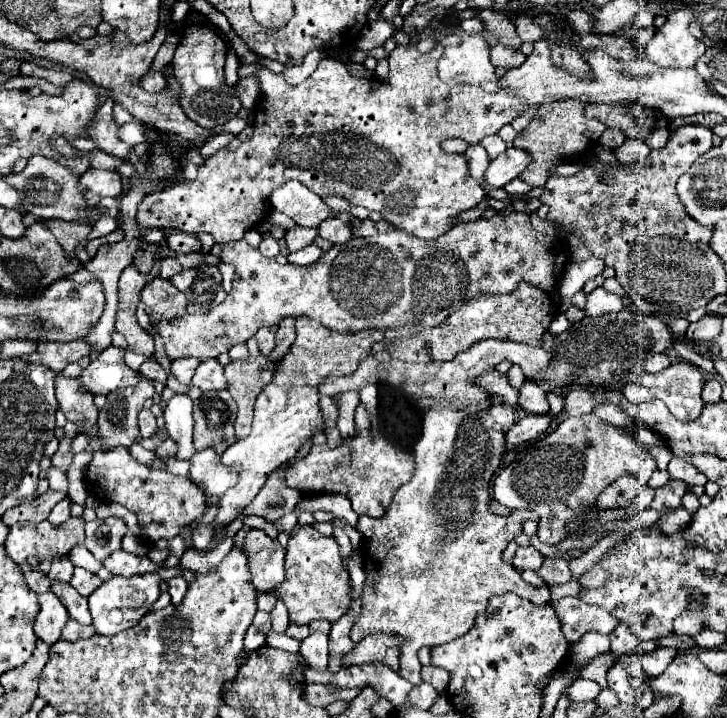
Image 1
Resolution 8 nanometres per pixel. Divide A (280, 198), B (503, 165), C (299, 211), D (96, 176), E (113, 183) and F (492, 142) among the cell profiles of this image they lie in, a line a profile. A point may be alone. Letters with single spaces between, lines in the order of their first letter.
A C
B
D E
F

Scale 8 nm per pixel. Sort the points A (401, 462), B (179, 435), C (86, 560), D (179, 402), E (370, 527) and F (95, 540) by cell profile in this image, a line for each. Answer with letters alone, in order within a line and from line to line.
A
B D
C
E
F

